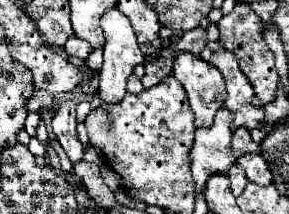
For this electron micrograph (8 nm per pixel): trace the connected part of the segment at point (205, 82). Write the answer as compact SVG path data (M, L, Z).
M182 52L174 58L172 76L184 86L198 128L208 128L214 114L224 106L226 84L220 70L200 56Z

